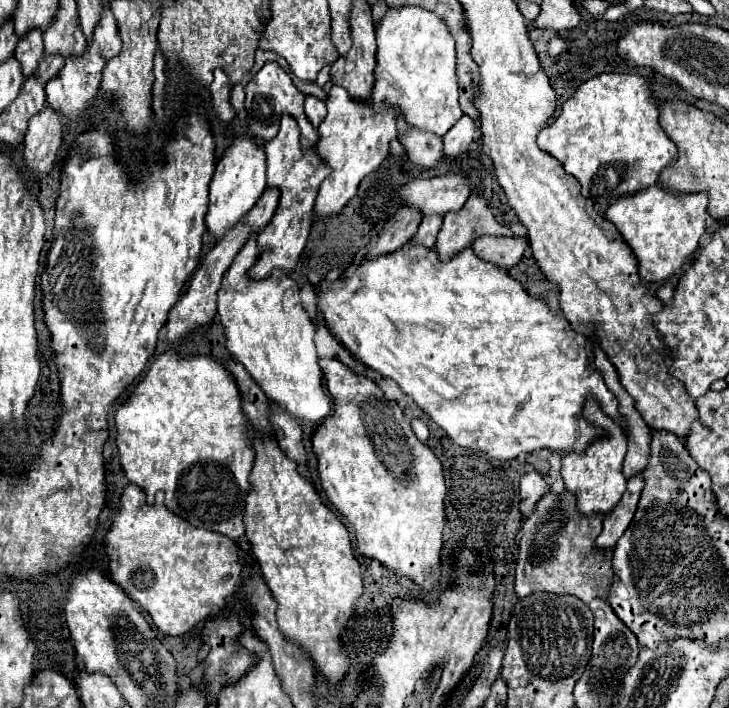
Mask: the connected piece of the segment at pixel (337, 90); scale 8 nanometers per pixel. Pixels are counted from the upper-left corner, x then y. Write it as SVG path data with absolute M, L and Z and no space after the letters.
M332 85L328 95L328 115L318 127L320 139L316 143L316 155L330 169L330 175L320 185L314 205L316 217L340 213L344 205L356 195L360 181L382 163L382 147L388 147L388 143L396 139L396 121L392 111L384 111L384 107L380 107L380 111L372 113L368 107L352 103L352 99L348 99L348 93L338 85Z

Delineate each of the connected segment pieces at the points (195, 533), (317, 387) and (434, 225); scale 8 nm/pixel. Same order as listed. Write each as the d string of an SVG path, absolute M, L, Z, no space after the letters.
M128 485L122 507L106 533L110 577L136 601L166 635L182 635L196 623L216 615L242 579L236 541L226 535L192 527L168 507L148 505L140 487Z
M252 235L234 257L218 291L218 315L226 333L226 349L244 365L270 401L296 421L316 425L328 417L330 399L322 389L314 323L300 303L298 285L284 271L272 271L268 279L260 281L248 277L258 253L256 235Z
M428 215L428 219L422 219L416 235L412 237L412 245L420 245L420 247L434 247L438 229L442 225L442 217L440 215Z

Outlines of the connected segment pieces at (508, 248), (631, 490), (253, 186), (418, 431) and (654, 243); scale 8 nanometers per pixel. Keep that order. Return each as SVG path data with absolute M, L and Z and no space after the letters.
M478 237L472 243L472 251L482 261L490 261L500 269L514 267L528 247L526 237Z
M636 475L632 479L628 479L628 487L620 499L620 503L614 507L612 513L608 513L604 517L604 527L602 533L596 539L596 549L612 549L616 545L616 541L622 537L622 533L626 531L626 527L630 525L638 499L640 499L640 491L644 487L644 479L642 475Z
M236 139L224 157L216 165L216 173L210 181L210 205L206 213L206 227L214 241L222 241L230 229L234 229L242 217L256 205L266 189L266 159L264 149L248 139Z
M413 419L411 421L411 427L412 430L414 431L416 437L422 442L422 443L427 443L429 439L429 429L426 426L426 424L421 421L420 419Z
M652 185L636 195L618 199L614 205L606 209L606 219L612 221L618 231L622 233L624 241L628 241L634 257L638 259L638 269L644 281L648 283L664 283L666 279L680 275L686 265L686 261L696 253L698 241L702 233L706 231L706 205L708 205L708 195L696 193L696 195L672 195L664 191L660 185Z

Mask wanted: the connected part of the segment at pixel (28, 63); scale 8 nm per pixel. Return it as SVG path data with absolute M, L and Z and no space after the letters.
M32 31L32 35L24 35L24 39L18 41L14 57L20 61L24 77L32 77L34 71L38 69L38 65L40 65L40 59L44 57L42 33Z

